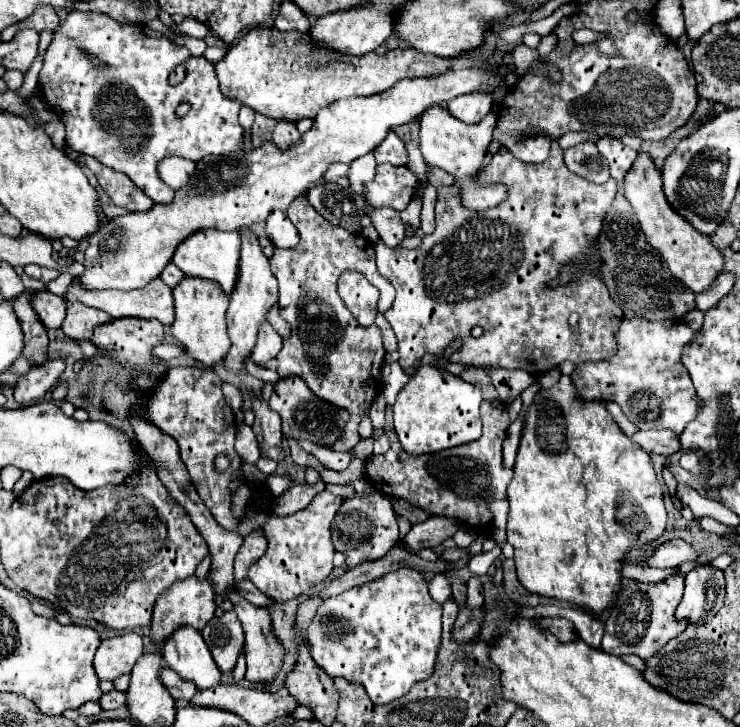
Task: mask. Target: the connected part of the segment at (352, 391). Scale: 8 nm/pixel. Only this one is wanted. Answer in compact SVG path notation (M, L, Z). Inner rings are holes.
M298 196L290 204L288 218L298 228L300 242L294 248L274 248L274 256L270 258L272 272L274 272L274 276L278 278L278 284L280 284L280 300L278 300L280 316L286 322L290 322L290 326L292 326L292 336L288 340L284 340L284 346L282 346L280 354L276 356L278 374L282 378L300 376L308 384L308 388L312 392L316 392L316 396L320 396L322 400L328 400L330 404L340 404L340 408L348 408L350 420L348 420L348 424L344 428L344 438L334 444L334 450L352 450L360 442L358 424L360 424L362 416L368 414L368 408L370 408L372 400L376 398L376 390L380 388L380 376L382 376L382 364L384 364L386 350L382 346L380 328L376 324L366 326L366 328L356 324L352 314L344 308L344 304L342 304L342 300L340 300L340 296L336 292L336 282L338 282L338 278L340 278L340 274L344 270L356 270L356 272L366 274L368 282L374 284L380 290L378 311L382 314L390 308L396 290L376 268L374 244L370 240L366 240L364 236L360 236L360 234L352 234L352 232L348 232L348 230L344 230L340 226L332 226L326 218L322 218L310 206L306 196ZM306 296L312 298L312 300L324 302L324 304L302 304L302 300Z

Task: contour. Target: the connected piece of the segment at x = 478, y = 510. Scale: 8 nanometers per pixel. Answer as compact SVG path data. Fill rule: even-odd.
M482 402L484 434L468 444L440 450L424 456L408 456L406 452L396 454L388 450L382 456L370 456L366 462L366 480L386 496L408 500L430 514L454 518L470 528L486 528L492 524L494 514L488 502L506 498L506 488L512 480L514 470L502 462L502 442L510 426L508 406L504 402Z

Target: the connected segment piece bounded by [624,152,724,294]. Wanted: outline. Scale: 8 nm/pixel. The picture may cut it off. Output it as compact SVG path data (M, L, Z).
M646 152L638 154L632 170L628 172L624 196L632 204L646 240L662 254L670 272L680 278L694 294L710 288L718 274L724 270L724 256L718 248L712 246L708 236L700 236L700 232L696 232L690 224L684 224L684 220L680 220L680 216L668 208L668 202L664 202L660 172Z

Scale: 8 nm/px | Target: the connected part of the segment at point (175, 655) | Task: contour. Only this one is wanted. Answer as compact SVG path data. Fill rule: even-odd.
M178 628L164 644L162 656L172 670L176 670L186 682L196 684L200 690L214 688L222 682L220 668L202 640L202 634L194 628Z

